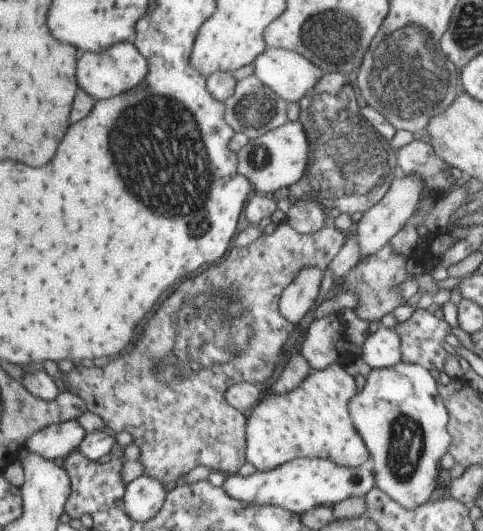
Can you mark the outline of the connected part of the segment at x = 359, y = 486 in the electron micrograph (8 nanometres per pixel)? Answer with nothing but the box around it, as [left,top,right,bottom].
[222,458,376,515]

